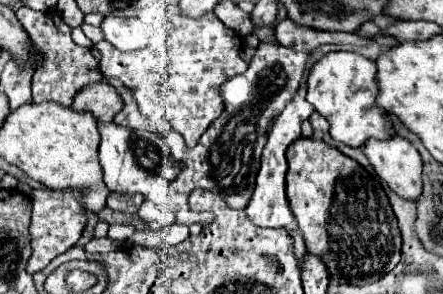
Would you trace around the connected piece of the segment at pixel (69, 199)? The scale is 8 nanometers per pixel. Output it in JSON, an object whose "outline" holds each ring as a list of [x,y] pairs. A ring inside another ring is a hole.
{"outline":[[[34,190],[32,192],[32,224],[30,224],[30,238],[32,238],[32,256],[26,264],[30,274],[44,270],[50,260],[72,248],[82,230],[86,226],[86,212],[80,208],[78,192],[58,192],[58,190]]]}

